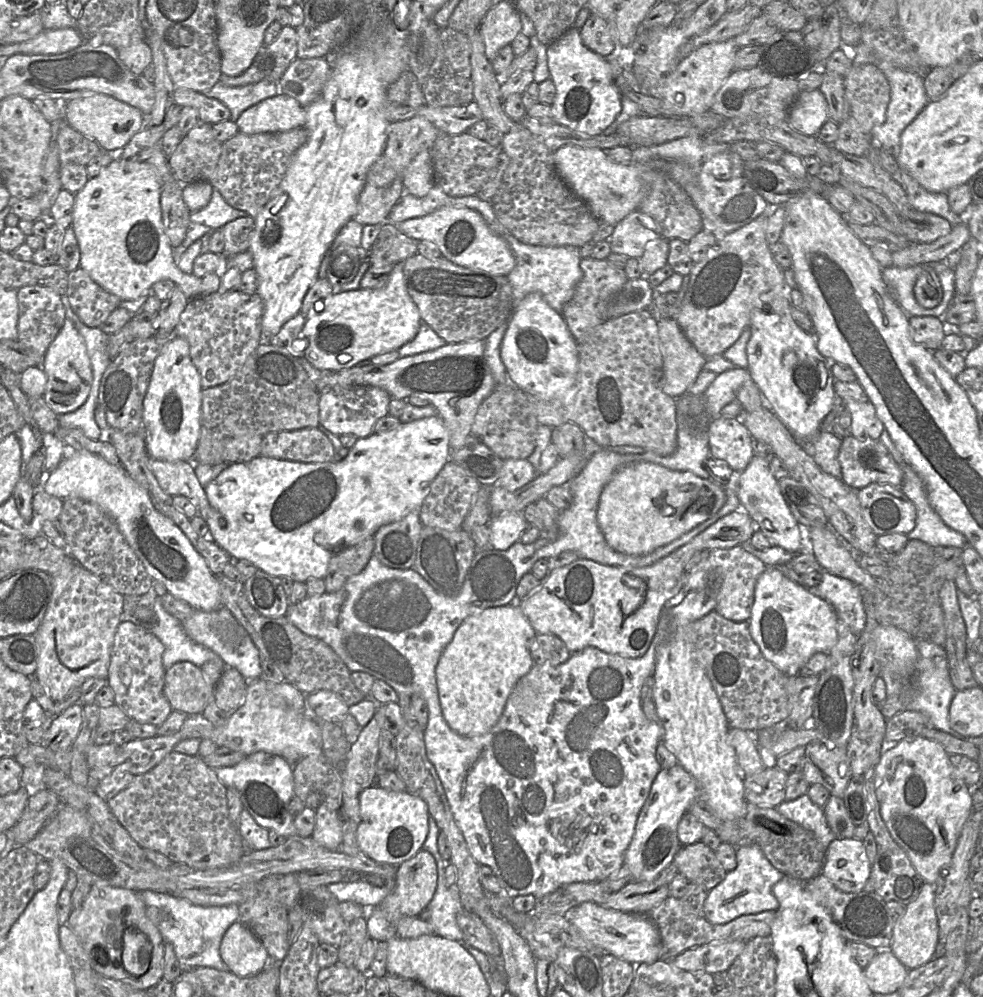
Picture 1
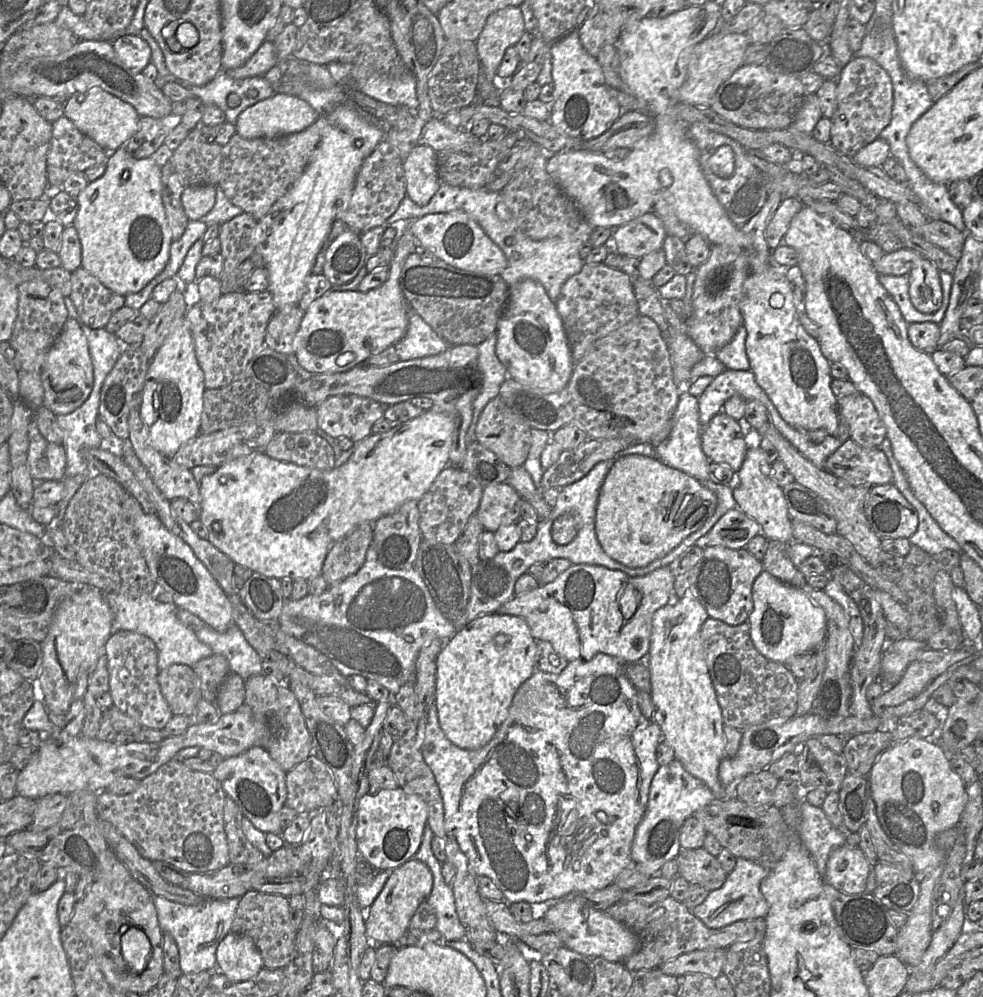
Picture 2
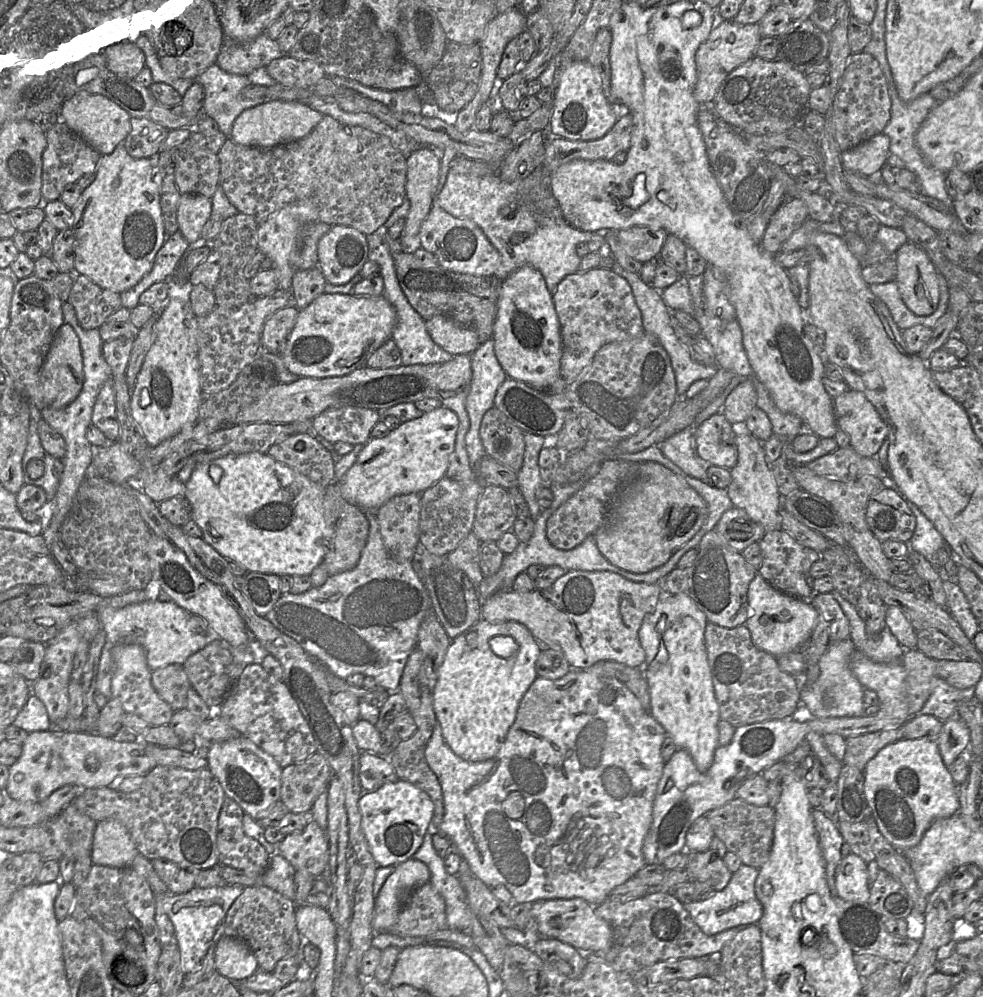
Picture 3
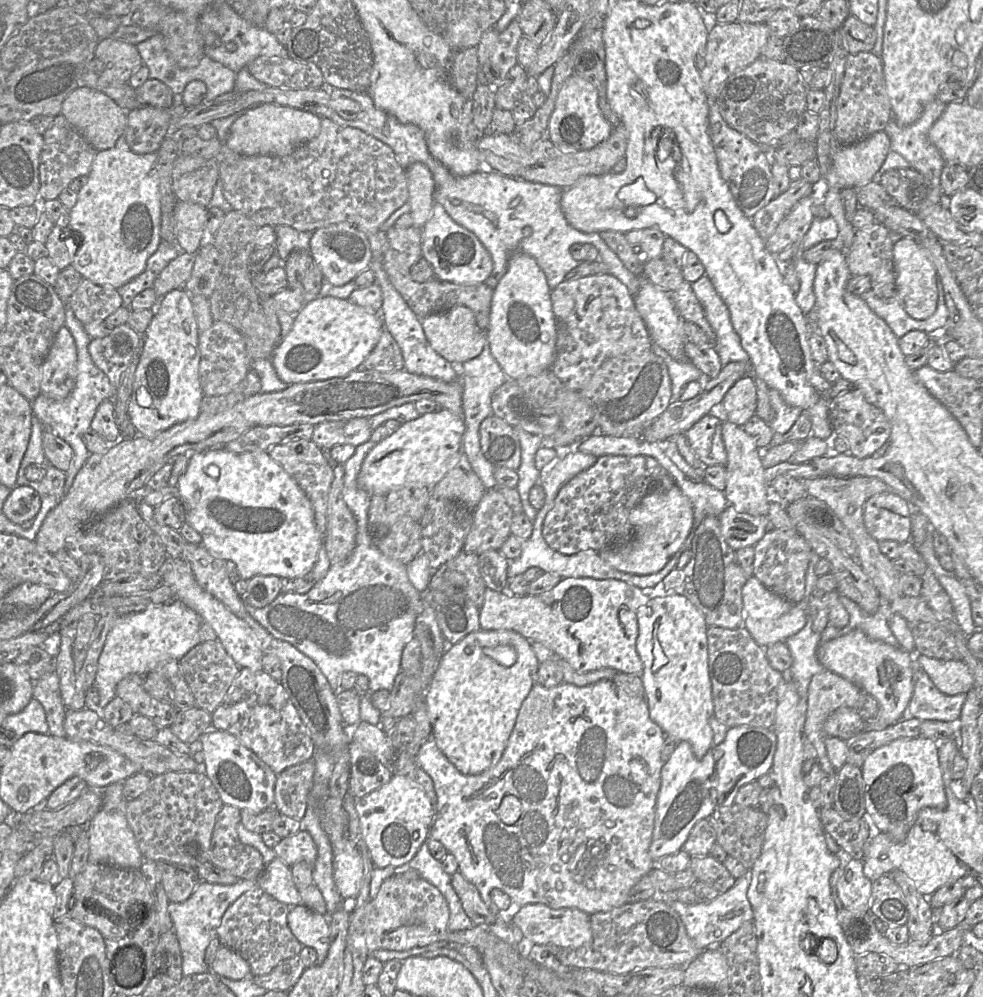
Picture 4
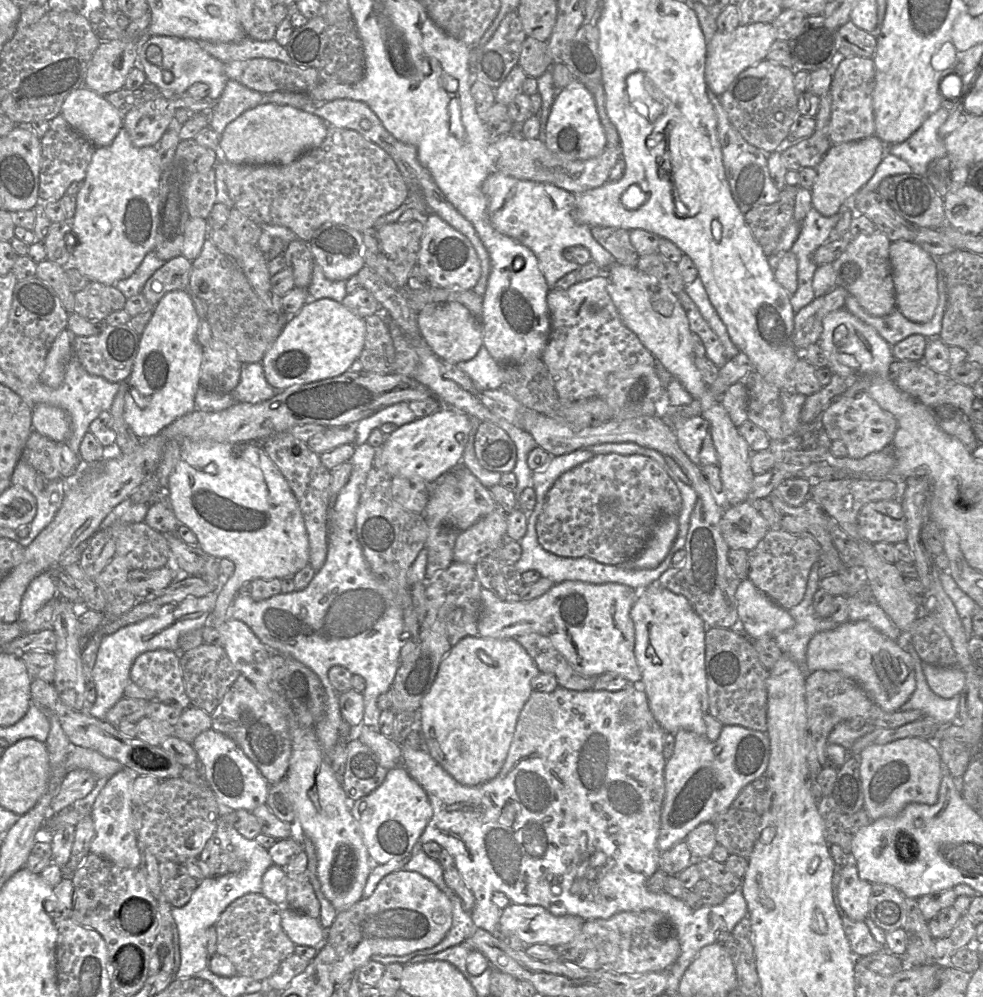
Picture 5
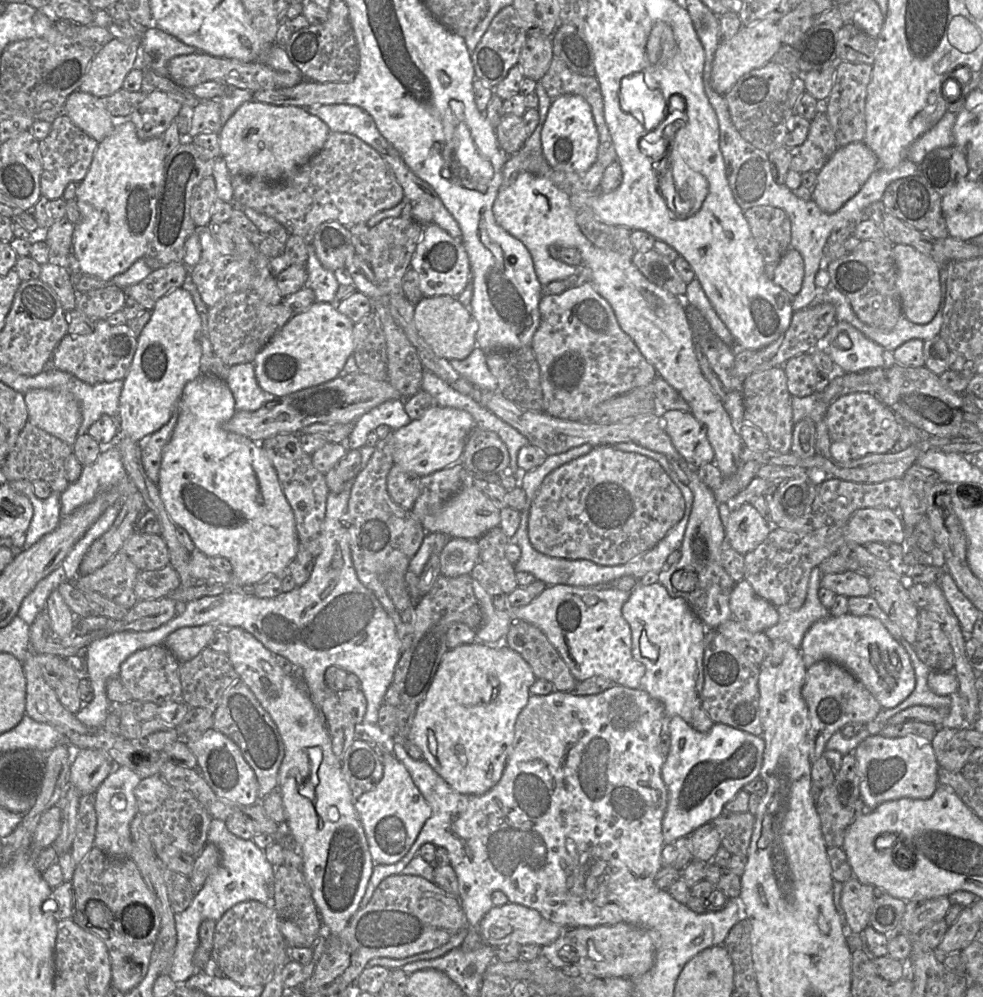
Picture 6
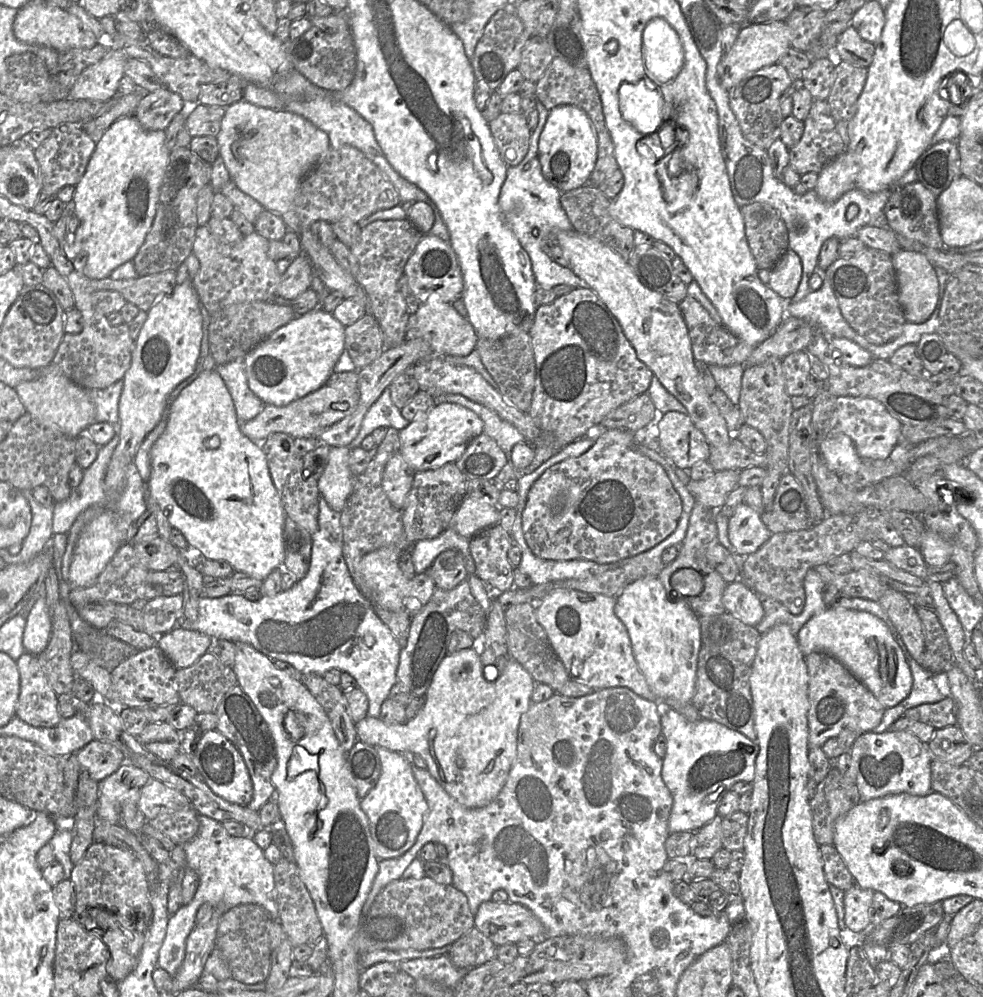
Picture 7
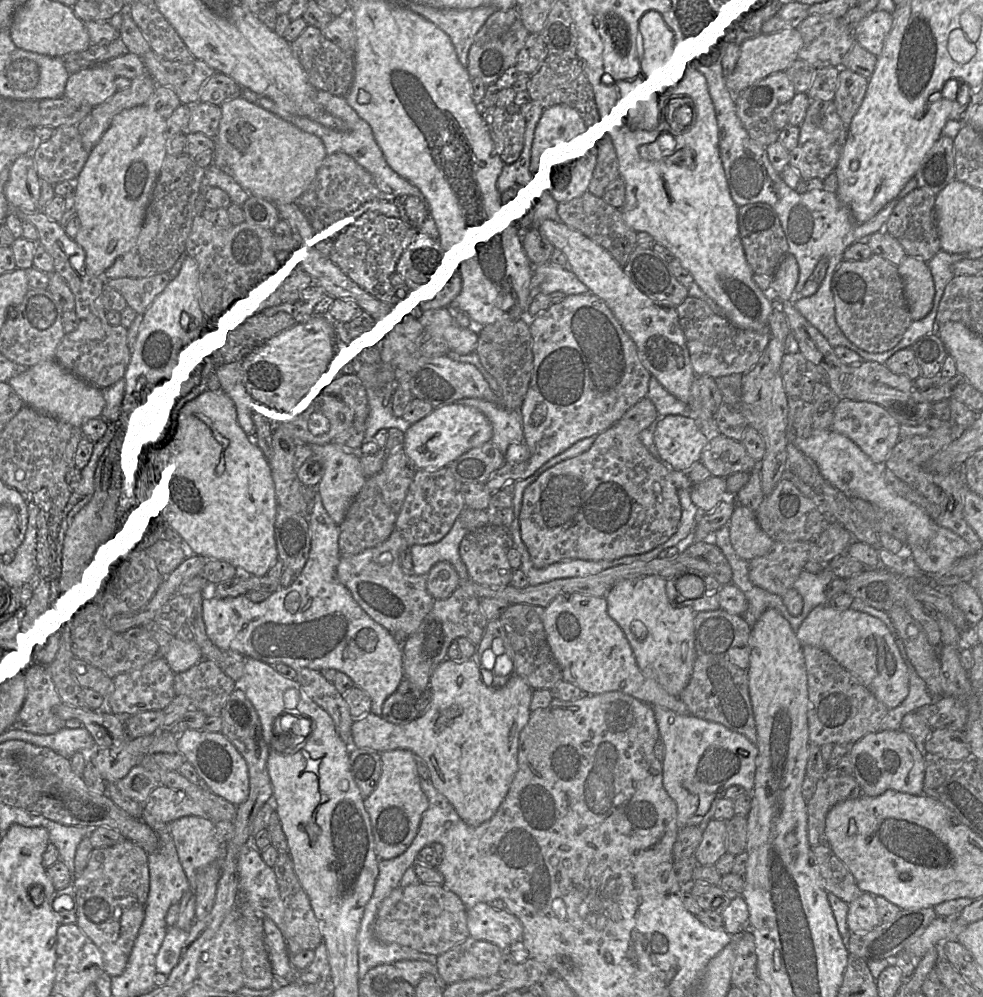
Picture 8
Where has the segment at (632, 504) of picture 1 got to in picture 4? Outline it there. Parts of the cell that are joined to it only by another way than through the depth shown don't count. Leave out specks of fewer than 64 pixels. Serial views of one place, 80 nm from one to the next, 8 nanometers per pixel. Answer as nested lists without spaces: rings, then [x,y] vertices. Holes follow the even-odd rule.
[[[673,485],[667,490],[655,489],[645,495],[631,511],[630,522],[633,526],[633,536],[631,539],[622,545],[601,550],[599,552],[600,557],[609,566],[625,573],[636,575],[652,574],[660,571],[666,565],[690,534],[694,523],[693,506],[677,485]]]

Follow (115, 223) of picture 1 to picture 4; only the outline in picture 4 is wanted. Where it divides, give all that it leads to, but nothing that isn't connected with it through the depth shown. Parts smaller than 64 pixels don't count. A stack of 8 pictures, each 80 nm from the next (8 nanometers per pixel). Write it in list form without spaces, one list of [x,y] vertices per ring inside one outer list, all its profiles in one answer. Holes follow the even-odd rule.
[[[125,135],[119,137],[114,147],[107,150],[97,151],[93,160],[91,170],[88,174],[87,183],[79,190],[78,200],[69,212],[69,227],[77,235],[77,245],[75,245],[75,255],[72,266],[83,278],[100,285],[102,287],[113,287],[118,289],[132,279],[139,276],[145,269],[147,260],[154,254],[161,243],[161,201],[159,191],[159,178],[157,171],[157,153],[137,154],[133,152],[126,142]]]

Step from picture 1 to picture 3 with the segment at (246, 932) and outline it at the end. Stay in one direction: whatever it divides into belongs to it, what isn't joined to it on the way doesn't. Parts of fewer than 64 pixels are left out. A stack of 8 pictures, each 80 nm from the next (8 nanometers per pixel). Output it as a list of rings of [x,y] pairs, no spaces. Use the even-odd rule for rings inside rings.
[[[223,936],[216,944],[216,971],[231,981],[242,981],[258,969],[258,961],[249,946],[241,939]]]

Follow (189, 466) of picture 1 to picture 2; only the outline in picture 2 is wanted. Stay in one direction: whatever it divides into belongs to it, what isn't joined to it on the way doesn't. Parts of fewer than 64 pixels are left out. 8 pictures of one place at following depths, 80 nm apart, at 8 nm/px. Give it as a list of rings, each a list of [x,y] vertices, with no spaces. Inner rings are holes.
[[[132,408],[128,417],[129,437],[133,450],[147,469],[153,482],[165,498],[187,498],[197,506],[200,503],[200,487],[191,469],[165,457],[151,445],[148,430],[137,408]]]

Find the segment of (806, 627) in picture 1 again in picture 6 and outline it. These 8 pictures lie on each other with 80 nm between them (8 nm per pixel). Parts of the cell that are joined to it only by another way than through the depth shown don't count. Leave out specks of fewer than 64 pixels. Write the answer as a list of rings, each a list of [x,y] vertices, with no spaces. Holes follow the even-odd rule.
[[[745,579],[735,584],[729,605],[733,617],[751,632],[765,632],[778,623],[776,606],[759,597]]]

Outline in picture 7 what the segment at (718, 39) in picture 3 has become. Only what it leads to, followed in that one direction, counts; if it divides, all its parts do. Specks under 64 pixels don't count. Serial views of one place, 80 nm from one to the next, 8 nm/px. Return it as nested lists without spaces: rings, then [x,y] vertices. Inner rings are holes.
[[[785,21],[743,25],[732,48],[719,63],[718,76],[722,87],[729,91],[750,73],[777,63],[791,47],[790,40],[790,29]]]

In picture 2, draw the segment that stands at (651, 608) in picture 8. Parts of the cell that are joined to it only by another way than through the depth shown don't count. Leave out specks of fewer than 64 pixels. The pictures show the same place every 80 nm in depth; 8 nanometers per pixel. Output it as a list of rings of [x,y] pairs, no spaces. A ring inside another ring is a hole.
[[[683,596],[680,600],[674,605],[665,605],[659,608],[653,615],[652,619],[652,633],[650,638],[650,648],[649,648],[649,662],[648,662],[648,669],[651,673],[651,699],[654,704],[654,714],[653,714],[653,721],[661,730],[662,733],[662,740],[665,740],[670,747],[673,748],[675,758],[680,761],[683,765],[685,770],[689,772],[691,775],[699,779],[703,782],[712,792],[715,797],[715,800],[723,800],[726,798],[736,798],[736,797],[728,797],[727,790],[721,784],[719,777],[718,777],[718,768],[719,764],[722,759],[726,756],[725,752],[725,737],[724,737],[724,722],[722,718],[721,708],[718,704],[716,693],[712,684],[712,680],[709,674],[709,670],[707,667],[707,663],[705,660],[704,649],[701,640],[701,627],[706,619],[709,617],[706,609],[704,606],[696,600],[693,596]]]

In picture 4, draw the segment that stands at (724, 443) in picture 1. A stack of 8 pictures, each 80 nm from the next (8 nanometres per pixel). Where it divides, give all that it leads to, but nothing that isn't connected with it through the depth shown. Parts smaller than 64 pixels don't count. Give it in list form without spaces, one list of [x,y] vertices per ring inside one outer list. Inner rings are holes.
[[[707,414],[684,433],[701,466],[725,466],[727,462],[722,440],[722,422],[720,417]]]

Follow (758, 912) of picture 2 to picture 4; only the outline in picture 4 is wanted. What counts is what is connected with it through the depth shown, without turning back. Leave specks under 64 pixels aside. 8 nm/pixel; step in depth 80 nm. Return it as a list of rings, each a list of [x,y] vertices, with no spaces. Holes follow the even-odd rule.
[[[748,870],[736,880],[732,888],[707,903],[685,904],[675,899],[675,892],[662,892],[658,893],[658,896],[659,899],[670,903],[673,909],[679,914],[688,936],[699,949],[719,948],[719,944],[738,930],[743,923],[748,921],[753,922],[754,912],[747,897],[751,879],[751,872]]]

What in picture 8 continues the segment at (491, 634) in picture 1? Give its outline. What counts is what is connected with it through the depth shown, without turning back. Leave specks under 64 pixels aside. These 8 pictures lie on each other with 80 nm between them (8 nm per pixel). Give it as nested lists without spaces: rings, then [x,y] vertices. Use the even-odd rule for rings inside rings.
[[[447,658],[435,668],[429,688],[432,700],[428,710],[408,724],[392,724],[372,713],[355,719],[350,747],[368,748],[378,753],[399,749],[412,752],[418,760],[425,762],[430,781],[452,805],[460,819],[469,826],[479,826],[495,814],[517,771],[519,736],[530,717],[533,689],[517,674],[511,674],[503,686],[487,686],[473,659],[455,662]]]

